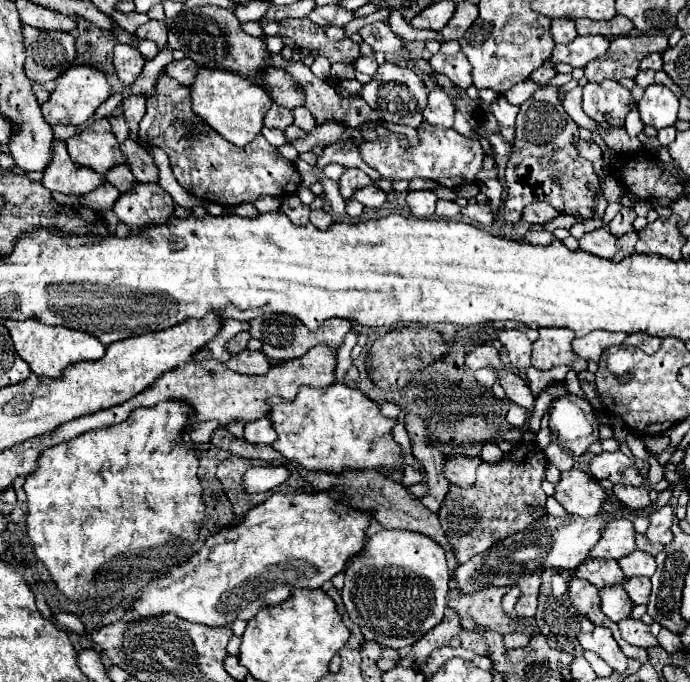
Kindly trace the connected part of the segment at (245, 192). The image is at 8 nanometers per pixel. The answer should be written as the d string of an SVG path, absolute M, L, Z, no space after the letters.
M166 75L158 77L156 95L146 101L146 115L140 121L140 137L162 147L170 157L178 183L188 193L208 203L218 201L224 207L234 207L240 203L254 203L260 195L288 197L300 187L296 165L282 159L264 139L264 135L258 135L252 143L248 143L248 147L242 149L224 143L224 139L220 139L212 127L196 119L194 111L190 109L188 87L166 79Z

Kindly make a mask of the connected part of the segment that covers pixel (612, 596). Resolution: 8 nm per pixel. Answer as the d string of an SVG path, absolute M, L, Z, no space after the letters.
M622 585L602 589L600 591L600 599L602 599L602 613L610 621L616 621L618 623L618 621L630 617L634 603L630 601L630 597L628 597L628 593L624 591Z

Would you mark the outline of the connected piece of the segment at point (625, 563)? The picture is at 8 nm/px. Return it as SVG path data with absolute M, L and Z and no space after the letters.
M636 549L632 551L630 555L626 555L624 559L618 559L622 571L626 577L638 577L638 575L644 575L644 577L652 577L656 573L656 561L652 555Z

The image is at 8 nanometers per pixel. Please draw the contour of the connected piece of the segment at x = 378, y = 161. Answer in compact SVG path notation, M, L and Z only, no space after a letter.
M424 123L418 129L418 139L420 143L416 147L402 149L398 145L396 135L386 135L386 137L378 137L376 141L362 141L358 145L358 151L364 163L368 163L384 179L390 181L402 181L402 179L412 181L420 177L420 179L432 179L442 187L452 187L452 189L476 183L476 175L478 171L482 171L482 161L484 161L484 151L478 141L470 141L460 133L456 133L454 129L436 127L428 123Z

